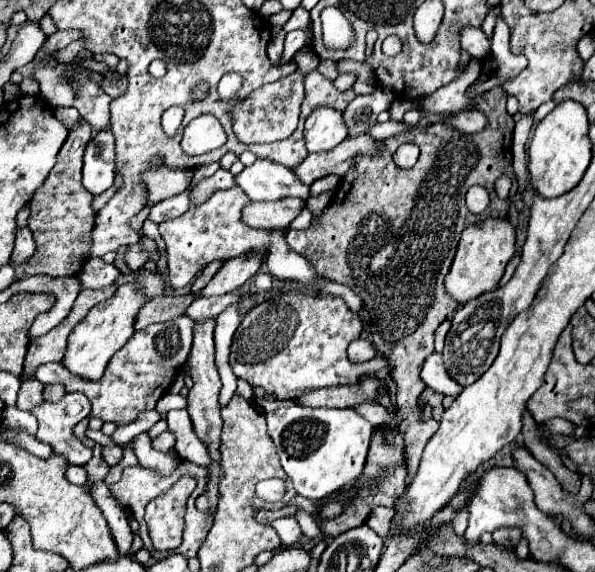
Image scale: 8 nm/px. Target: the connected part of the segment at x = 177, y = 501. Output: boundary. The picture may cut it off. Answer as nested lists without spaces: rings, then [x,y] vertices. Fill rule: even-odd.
[[[182,476],[174,488],[146,506],[146,524],[156,550],[174,550],[182,544],[186,500],[194,486],[196,480],[192,476]]]

